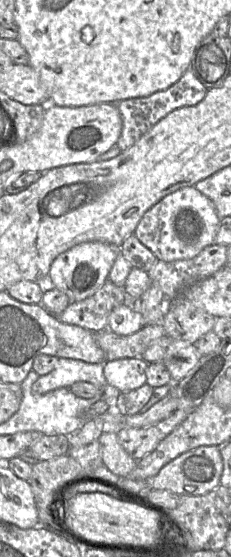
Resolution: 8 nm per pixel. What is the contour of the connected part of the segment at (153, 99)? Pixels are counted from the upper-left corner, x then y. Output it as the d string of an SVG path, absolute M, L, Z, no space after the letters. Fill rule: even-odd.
M189 68L179 81L165 90L155 92L147 97L131 98L118 103L109 103L116 104L122 119L122 130L116 146L121 151L129 149L167 114L181 107L195 106L205 98L207 91L208 89L196 78Z

